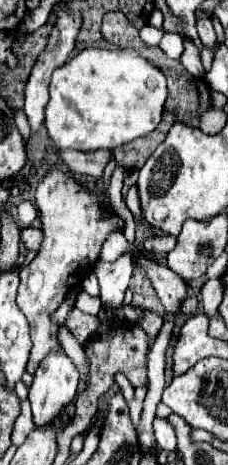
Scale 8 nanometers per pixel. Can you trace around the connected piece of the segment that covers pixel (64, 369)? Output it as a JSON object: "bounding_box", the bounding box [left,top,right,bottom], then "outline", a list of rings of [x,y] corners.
{"bounding_box":[28,349,78,427],"outline":[[[62,349],[40,361],[28,393],[36,427],[44,427],[60,415],[68,401],[76,397],[78,381],[78,369]]]}

